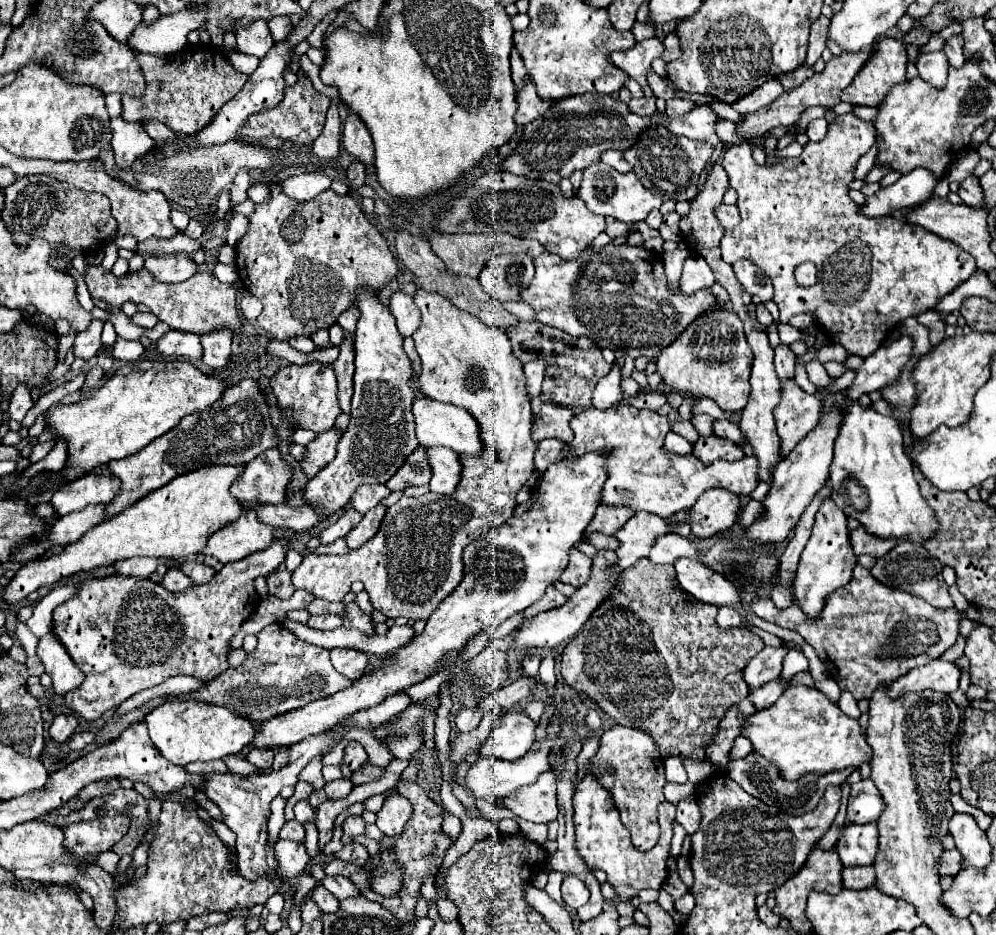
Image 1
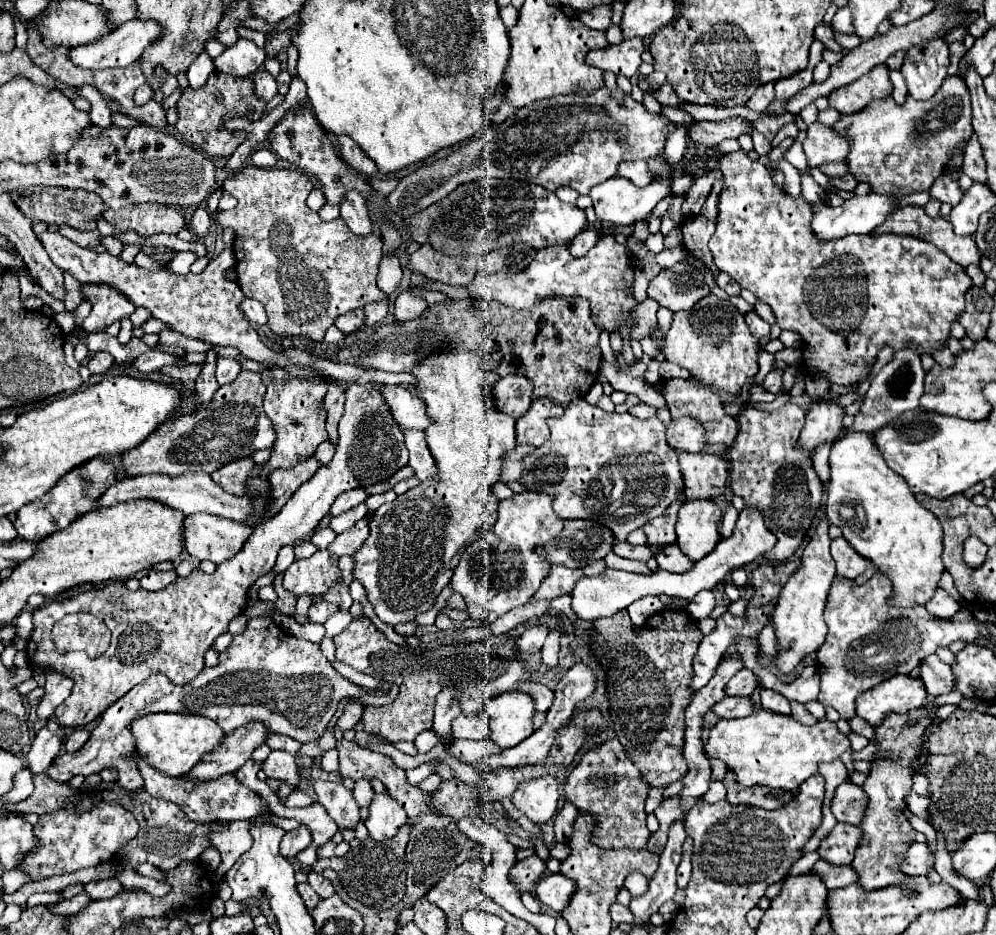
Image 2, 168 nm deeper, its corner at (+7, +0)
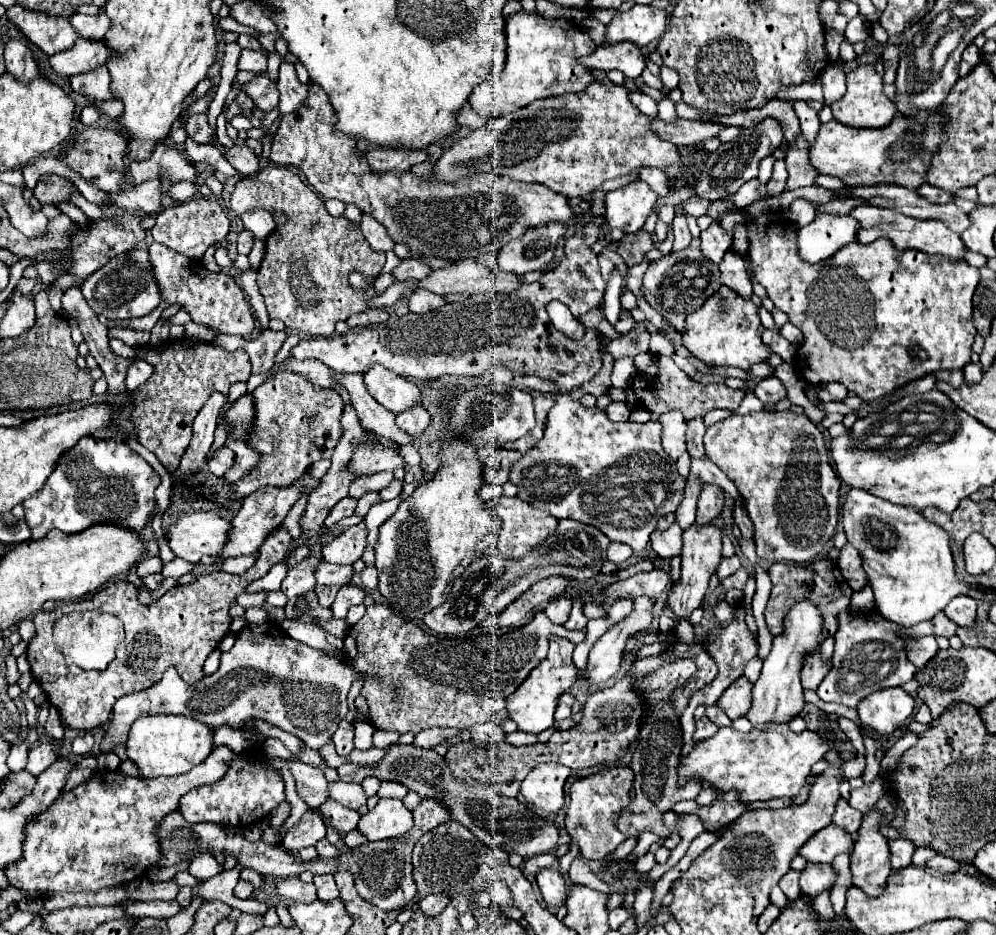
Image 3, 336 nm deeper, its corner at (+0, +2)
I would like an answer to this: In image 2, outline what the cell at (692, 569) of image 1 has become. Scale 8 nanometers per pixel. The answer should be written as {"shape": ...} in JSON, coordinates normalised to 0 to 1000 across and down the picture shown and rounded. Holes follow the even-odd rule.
{"shape":[[[668,583],[660,587],[658,598],[662,606],[672,613],[690,613],[690,609],[696,606],[696,600],[690,598],[690,594],[686,594],[680,583]]]}

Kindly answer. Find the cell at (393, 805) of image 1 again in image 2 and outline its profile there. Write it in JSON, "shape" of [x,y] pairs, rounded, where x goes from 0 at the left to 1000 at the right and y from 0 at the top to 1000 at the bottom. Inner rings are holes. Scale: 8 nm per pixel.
{"shape":[[[385,848],[374,852],[366,884],[370,887],[370,893],[374,897],[387,899],[387,897],[393,897],[407,882],[407,876],[409,876],[407,865],[395,852]]]}

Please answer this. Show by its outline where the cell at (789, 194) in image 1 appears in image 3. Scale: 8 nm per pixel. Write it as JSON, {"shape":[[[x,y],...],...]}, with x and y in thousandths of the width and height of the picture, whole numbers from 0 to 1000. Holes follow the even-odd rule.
{"shape":[[[739,224],[731,230],[727,230],[723,234],[723,241],[727,247],[737,247],[737,239],[741,236],[749,236],[751,243],[751,277],[755,281],[753,288],[753,301],[755,303],[763,303],[771,318],[777,322],[777,326],[787,333],[793,341],[793,345],[797,345],[805,356],[807,356],[807,367],[805,371],[799,375],[799,393],[805,397],[809,410],[813,412],[823,412],[823,410],[845,410],[851,418],[859,420],[865,429],[873,429],[873,427],[884,427],[888,422],[892,422],[894,418],[898,418],[900,414],[906,414],[908,410],[914,410],[918,405],[924,405],[928,401],[946,397],[946,395],[966,395],[974,388],[974,371],[978,367],[980,360],[980,352],[976,348],[976,316],[978,309],[984,301],[984,290],[980,286],[974,286],[970,279],[966,277],[952,277],[941,273],[930,273],[930,271],[922,271],[922,268],[902,268],[894,262],[894,258],[890,256],[882,256],[878,258],[878,262],[863,262],[863,260],[853,260],[849,264],[845,264],[837,275],[823,279],[819,283],[807,281],[801,275],[801,264],[799,264],[799,247],[791,247],[787,239],[781,236],[781,228],[765,228],[765,230],[751,230],[745,224]]]}

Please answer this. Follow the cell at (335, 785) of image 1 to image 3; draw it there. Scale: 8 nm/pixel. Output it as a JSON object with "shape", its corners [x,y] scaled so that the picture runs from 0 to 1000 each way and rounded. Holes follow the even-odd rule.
{"shape":[[[335,835],[331,837],[331,852],[341,857],[345,863],[351,865],[361,865],[363,861],[367,861],[367,848],[359,837],[345,837],[345,835]]]}

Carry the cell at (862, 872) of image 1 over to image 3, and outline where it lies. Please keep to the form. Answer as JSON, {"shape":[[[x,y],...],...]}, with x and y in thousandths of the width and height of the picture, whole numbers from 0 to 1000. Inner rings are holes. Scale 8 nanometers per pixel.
{"shape":[[[811,923],[803,934],[803,953],[811,959],[819,959],[837,942],[839,942],[839,936],[833,925]]]}

